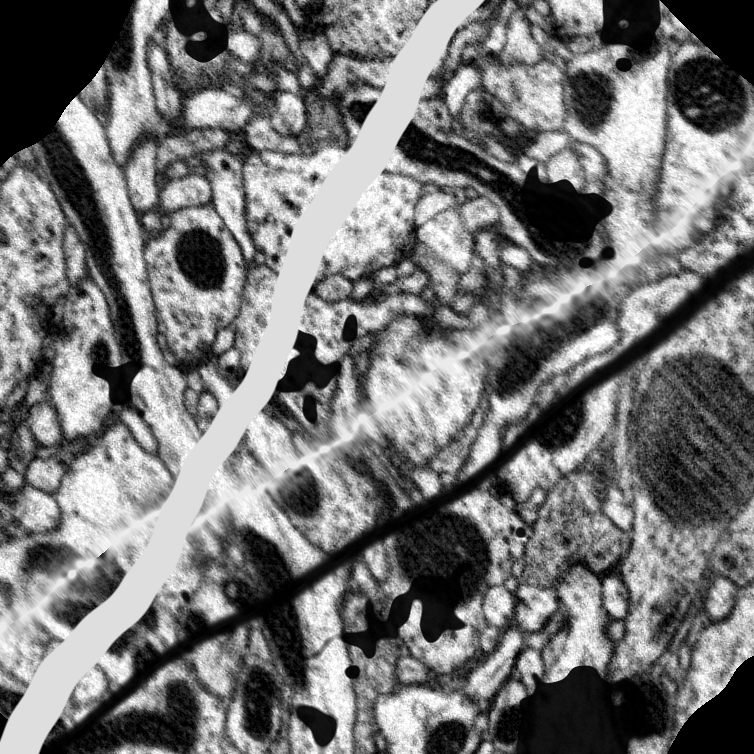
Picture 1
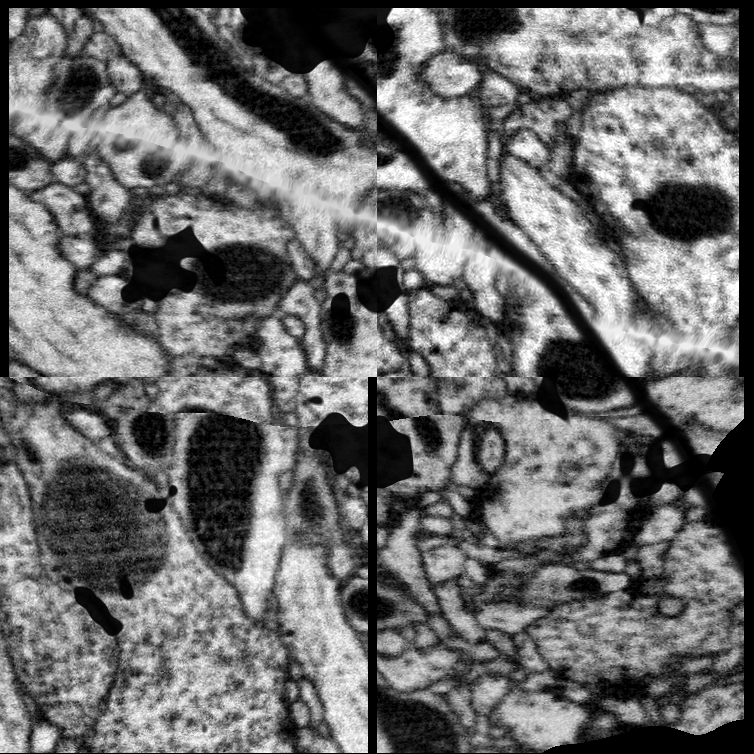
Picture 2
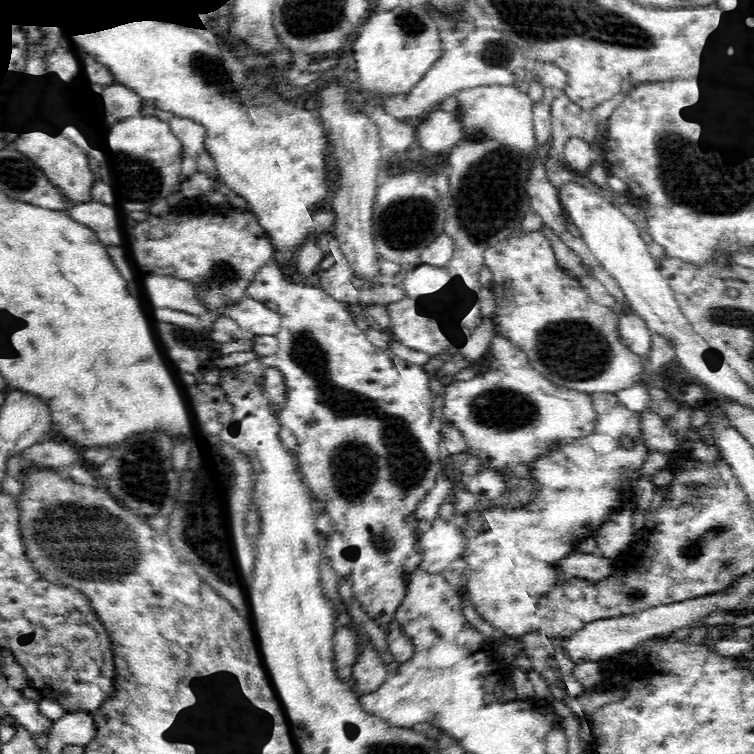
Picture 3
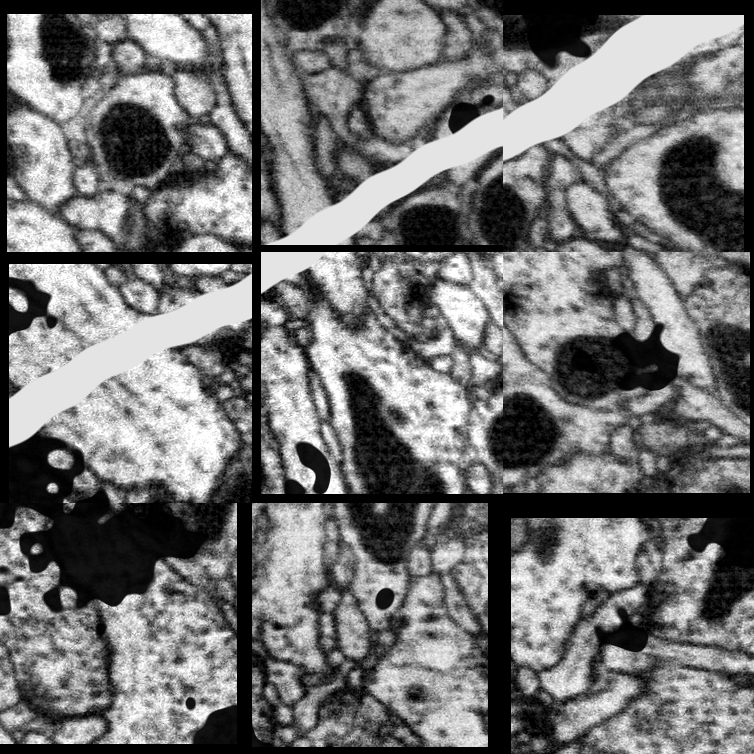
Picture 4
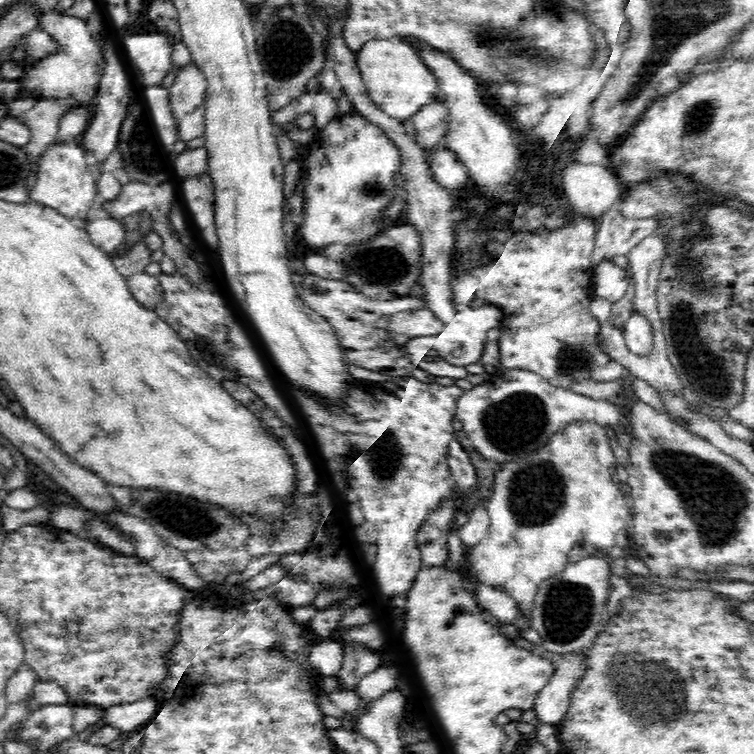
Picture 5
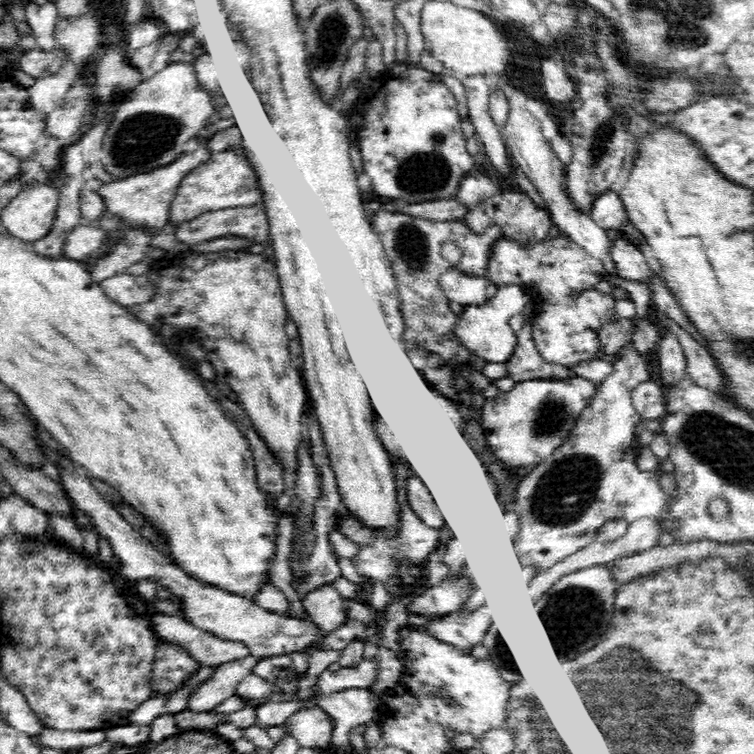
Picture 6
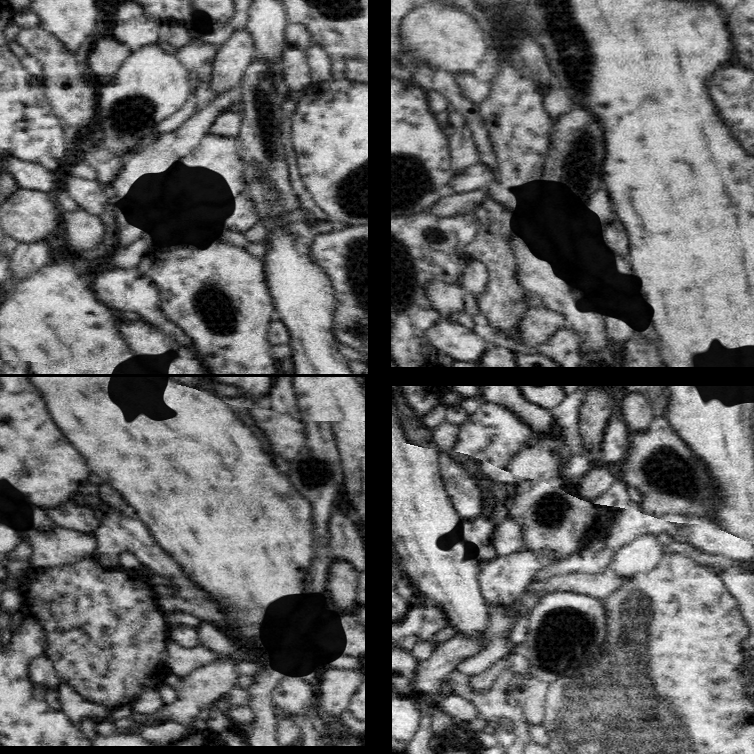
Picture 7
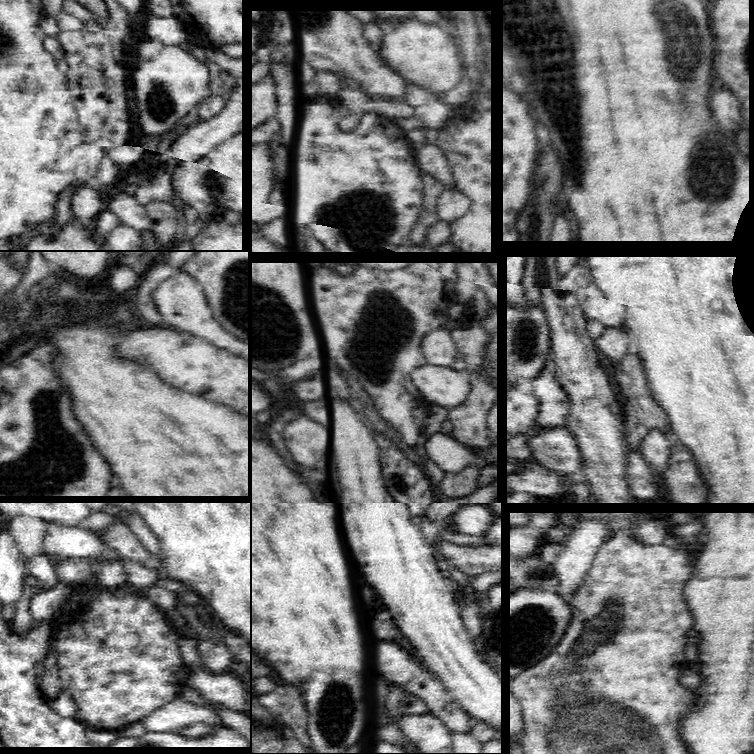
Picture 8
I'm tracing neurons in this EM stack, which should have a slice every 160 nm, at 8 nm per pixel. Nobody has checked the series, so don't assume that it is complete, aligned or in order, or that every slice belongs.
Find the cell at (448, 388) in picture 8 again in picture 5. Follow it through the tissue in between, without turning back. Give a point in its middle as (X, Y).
(457, 335)

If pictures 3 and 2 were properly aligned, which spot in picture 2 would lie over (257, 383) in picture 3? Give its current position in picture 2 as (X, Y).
(290, 373)

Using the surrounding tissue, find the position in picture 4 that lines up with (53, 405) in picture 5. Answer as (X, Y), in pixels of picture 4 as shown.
(69, 430)

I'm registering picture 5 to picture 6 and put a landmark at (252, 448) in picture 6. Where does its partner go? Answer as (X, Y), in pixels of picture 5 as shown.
(285, 431)

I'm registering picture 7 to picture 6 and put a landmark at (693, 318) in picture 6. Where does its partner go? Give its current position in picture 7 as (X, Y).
(678, 323)

